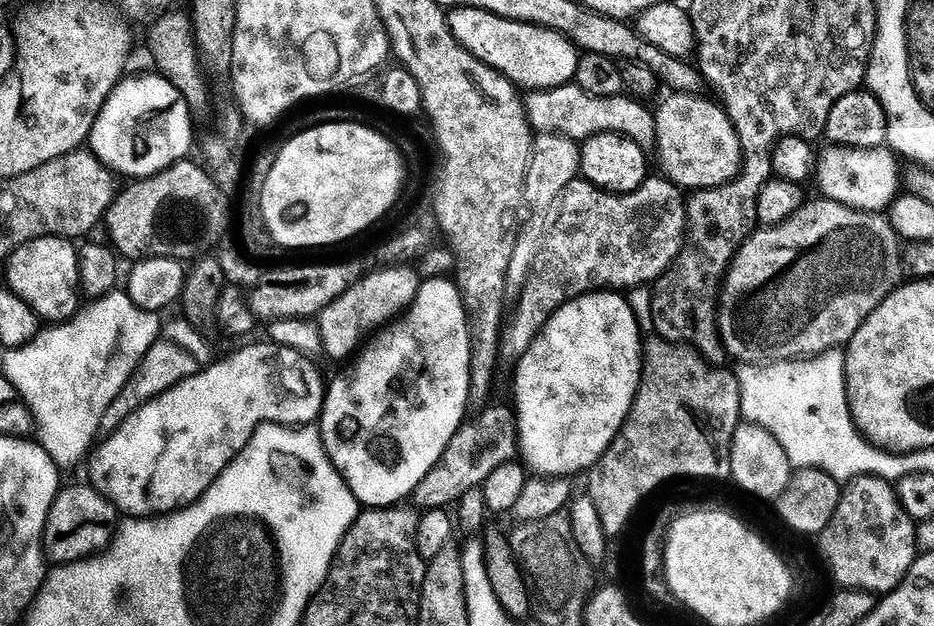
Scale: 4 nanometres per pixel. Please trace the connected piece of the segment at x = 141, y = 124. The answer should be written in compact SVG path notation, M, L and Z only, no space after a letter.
M148 72L117 84L108 97L98 123L107 132L107 142L94 140L88 148L115 175L128 172L132 180L152 179L189 157L186 149L176 148L176 138L182 140L191 132L192 120L180 91L172 104L164 100L164 92L172 85L165 77Z

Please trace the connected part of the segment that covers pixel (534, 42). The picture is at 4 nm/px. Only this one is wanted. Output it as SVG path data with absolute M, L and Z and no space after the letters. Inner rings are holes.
M453 9L448 14L453 35L466 51L525 91L569 87L580 68L580 50L567 37L533 24L510 21L481 9Z

